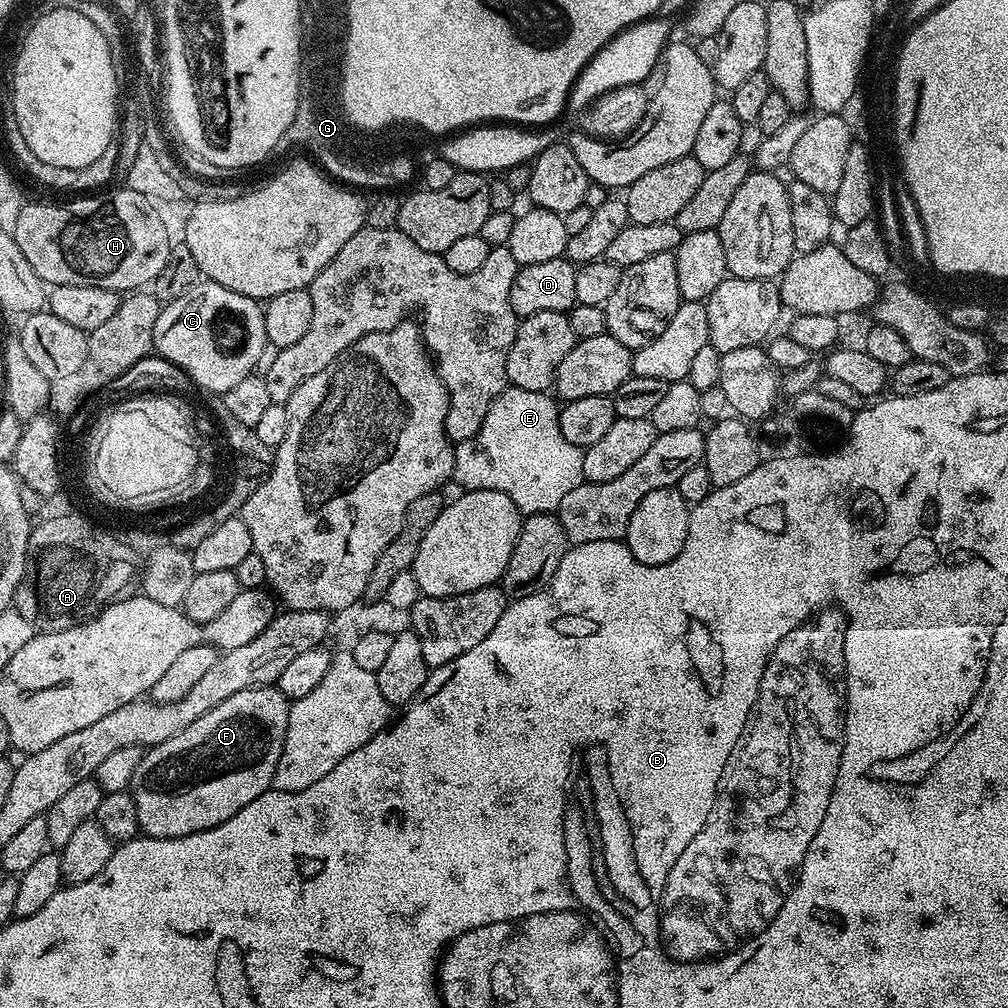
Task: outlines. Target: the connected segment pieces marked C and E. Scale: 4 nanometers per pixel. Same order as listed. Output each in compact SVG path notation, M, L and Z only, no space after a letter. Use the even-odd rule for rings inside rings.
M201 279L182 298L167 301L154 322L153 349L183 370L196 388L222 394L256 372L258 354L268 344L261 301Z
M507 387L504 393L486 410L486 418L474 434L474 438L461 440L454 448L456 457L452 467L455 483L461 484L461 489L469 492L478 490L498 490L514 502L521 514L533 512L555 513L560 507L562 498L570 494L579 484L585 483L582 462L584 449L566 442L560 429L560 408L557 401L548 392L535 392L521 388Z

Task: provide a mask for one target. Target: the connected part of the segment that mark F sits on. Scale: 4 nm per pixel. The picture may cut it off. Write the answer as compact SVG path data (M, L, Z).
M275 686L242 690L238 694L234 694L234 698L226 698L226 702L222 702L222 706L214 706L214 710L210 710L210 714L202 714L202 718L198 718L198 722L190 722L190 726L186 726L186 730L182 730L182 734L174 734L174 738L166 738L166 742L151 745L138 762L138 770L134 770L134 778L130 785L130 791L134 798L134 810L138 810L141 833L145 837L182 838L186 834L210 830L214 826L226 822L226 818L234 818L234 814L238 814L238 810L242 810L242 806L250 806L250 802L254 802L254 798L269 791L272 788L272 779L276 773L286 738L289 707L290 701Z

